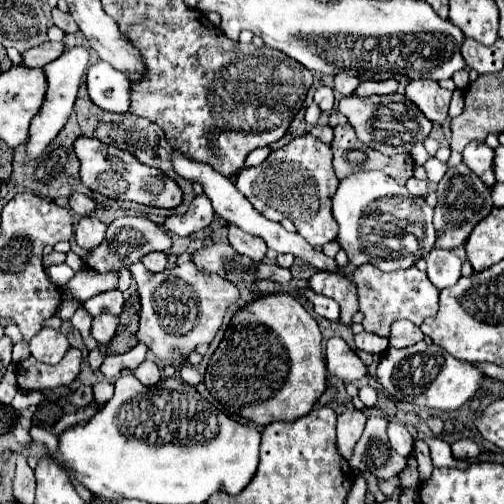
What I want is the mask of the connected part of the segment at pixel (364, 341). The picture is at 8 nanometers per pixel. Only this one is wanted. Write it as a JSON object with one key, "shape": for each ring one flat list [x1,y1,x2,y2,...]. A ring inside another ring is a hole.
{"shape":[[370,332,354,334,354,344,356,344,356,348,360,348,364,352,370,352,370,354,382,354,388,348,388,340,386,338,370,334]]}

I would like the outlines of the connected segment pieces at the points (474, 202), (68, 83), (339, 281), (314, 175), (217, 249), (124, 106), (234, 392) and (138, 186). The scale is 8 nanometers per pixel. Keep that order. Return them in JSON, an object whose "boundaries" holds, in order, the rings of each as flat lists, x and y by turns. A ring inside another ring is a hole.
{"boundaries":[[[464,164,456,168,448,168,444,178,438,182,438,204,434,208,434,228,436,228,436,246,444,250,456,250,460,244,464,244,474,230,474,226,484,220,494,204,490,198,490,188]],[[74,48,74,50,66,50,60,58,56,58,54,62,50,62,50,64,46,64,42,68,44,70,44,76,46,76,48,88,46,88,44,104,42,104,40,112,36,114,36,118,32,118,32,124,30,124,30,138,28,138,28,144,26,144,28,158,40,156,40,152,44,152,46,144,52,142,54,136,64,128,66,120,70,118,74,100,76,100,80,78,88,70,88,58,90,58,90,54,88,54,86,48]],[[316,272,310,278,310,288,318,294,324,294,340,304,340,322,350,324,354,312,358,310,358,292,356,284,342,274,334,272]],[[310,132,294,138,284,148,274,150,262,164,244,168,238,174,236,186,266,218,290,218,296,232,312,248,322,248,326,242,336,240,338,224,330,212,330,200,338,188,338,178,332,168,332,148]],[[212,242,206,248,198,248,190,260,200,268,200,272,218,274,222,280,232,284,252,284,256,280,288,284,292,280,290,270,280,268,278,264,252,262,246,256,240,256,228,242]],[[102,60,92,64,86,74,86,88,90,100,108,112,130,110,130,80]],[[292,294,254,300,230,320,218,350,210,358,204,382,226,414,240,414,258,426,302,418,326,392,326,362,316,320]],[[80,136,74,140,74,152,82,164,80,166,82,184,94,192,100,192,114,200,132,200,132,202,156,206,156,208,176,208,182,202,182,192,174,180,170,180,156,168,144,166,132,154,112,144,104,144,96,138]]]}

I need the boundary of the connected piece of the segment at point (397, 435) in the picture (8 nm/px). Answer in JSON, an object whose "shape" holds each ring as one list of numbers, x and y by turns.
{"shape":[[390,422,390,426,388,426,388,436,390,436,392,448,394,448,400,456,408,458,408,456,412,454,414,436,410,434,410,430,408,430,404,424,400,424,400,422]]}

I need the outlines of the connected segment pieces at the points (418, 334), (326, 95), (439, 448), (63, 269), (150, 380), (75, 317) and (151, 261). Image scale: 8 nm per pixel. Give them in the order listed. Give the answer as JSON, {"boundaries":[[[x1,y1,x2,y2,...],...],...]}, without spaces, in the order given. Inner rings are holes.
{"boundaries":[[[396,320,392,324,392,332,390,332,388,340,390,340,390,346,394,346,394,348,406,348,406,346,412,346,412,344,424,340,424,334,416,324,412,324,408,320]],[[328,86,318,88,314,92,314,102,324,114,332,114,334,112,334,90,328,88]],[[426,438,430,452,432,452,432,462,434,466,442,467,457,467,458,469,467,469,469,462,454,460,452,452,450,452,450,444,444,442,442,438]],[[62,262,62,264,50,266,50,268,48,268,48,276,50,276,50,282,52,282,52,284,64,288,64,284,74,276,74,270,72,270,66,262]],[[144,360,136,370,134,370,136,378,144,384,144,386,154,386,160,382,160,368,156,366,156,362,152,360]],[[80,306,80,308,72,314,70,322,72,322,72,326,74,326,76,330,80,330,82,340,84,340,84,346,86,346,88,350,96,350,96,348,98,348,98,342,92,340,92,336,90,336,90,322,92,322,92,316,84,310,84,306]],[[150,252,140,260,150,272,162,272,168,266,168,256,164,252]]]}

